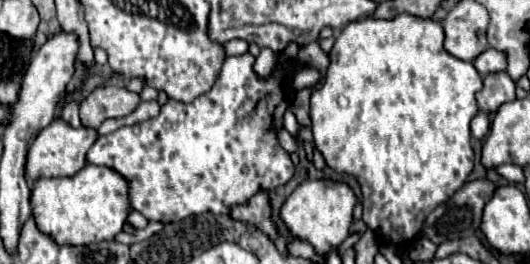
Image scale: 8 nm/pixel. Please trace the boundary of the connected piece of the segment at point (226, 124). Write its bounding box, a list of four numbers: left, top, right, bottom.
[86,56,296,222]

